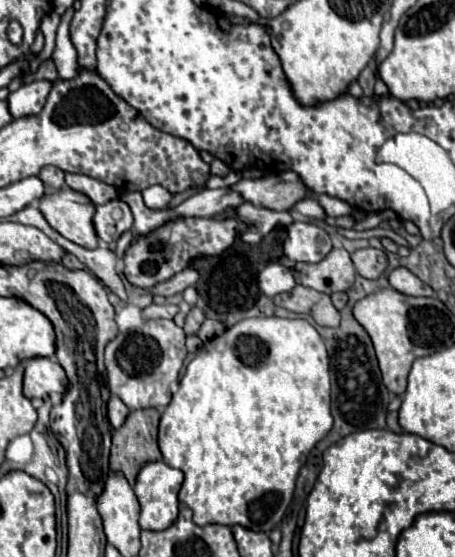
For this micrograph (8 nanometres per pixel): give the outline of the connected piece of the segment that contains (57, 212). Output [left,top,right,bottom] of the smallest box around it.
[38,190,98,248]

